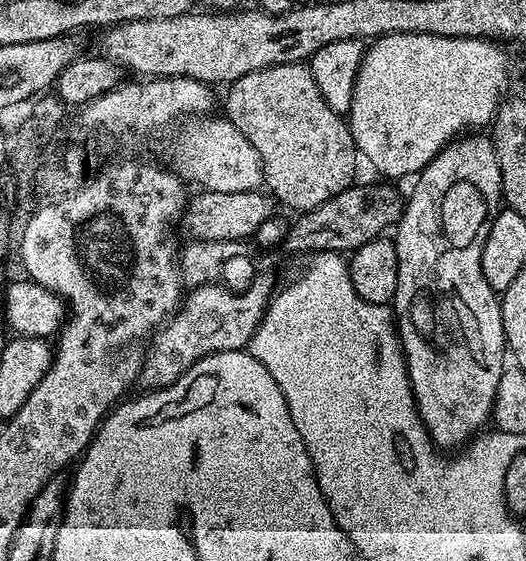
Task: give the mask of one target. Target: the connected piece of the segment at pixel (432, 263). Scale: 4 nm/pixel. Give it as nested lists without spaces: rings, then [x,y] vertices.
[[[467,134],[462,138],[452,141],[433,159],[426,168],[416,177],[417,185],[413,193],[408,193],[405,210],[401,220],[395,226],[395,243],[397,245],[397,257],[399,258],[399,282],[391,301],[395,309],[395,323],[397,335],[401,338],[401,350],[405,354],[405,368],[409,372],[409,385],[413,391],[413,397],[417,403],[417,412],[429,437],[441,450],[461,450],[466,447],[489,424],[493,415],[493,404],[496,402],[496,394],[499,390],[500,376],[507,365],[507,345],[505,343],[505,331],[503,330],[503,318],[501,317],[501,302],[498,293],[483,278],[483,246],[487,242],[487,234],[491,234],[491,226],[495,222],[497,213],[503,207],[501,195],[501,174],[493,171],[488,182],[481,180],[481,134]]]

